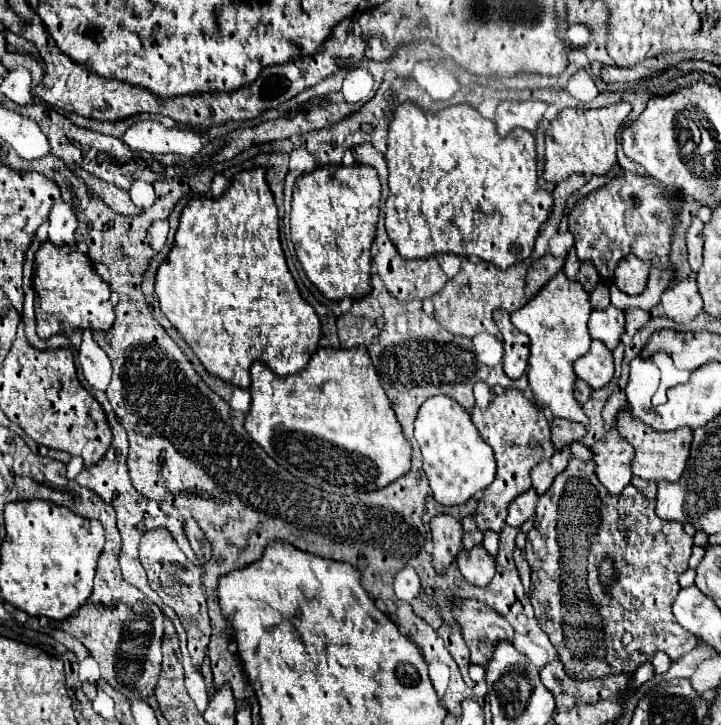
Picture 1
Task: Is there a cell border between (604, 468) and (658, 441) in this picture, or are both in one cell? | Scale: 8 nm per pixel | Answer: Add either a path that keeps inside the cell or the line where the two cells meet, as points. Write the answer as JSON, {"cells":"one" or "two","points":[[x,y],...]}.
{"cells":"two","points":[[614,427],[617,427],[619,434],[634,448],[634,458],[631,462],[634,477]]}

